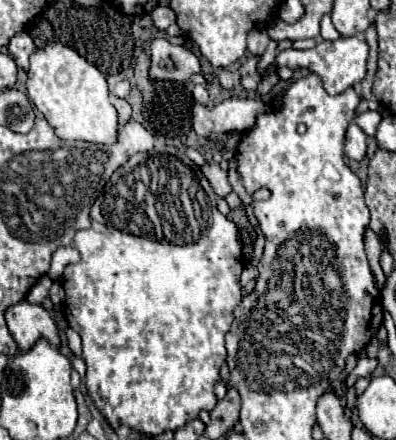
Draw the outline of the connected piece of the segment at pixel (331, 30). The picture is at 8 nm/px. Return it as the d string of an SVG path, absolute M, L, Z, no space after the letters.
M324 16L322 22L320 22L320 26L322 26L322 32L320 32L320 34L322 34L324 40L336 40L336 38L340 36L340 32L334 28L330 16Z

